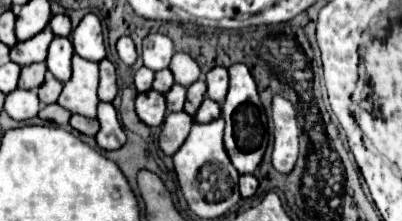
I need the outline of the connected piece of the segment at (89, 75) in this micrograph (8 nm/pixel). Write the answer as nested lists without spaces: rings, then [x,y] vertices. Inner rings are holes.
[[[74,56],[72,78],[64,82],[64,90],[58,98],[58,104],[70,110],[72,114],[96,118],[96,106],[100,104],[100,98],[96,96],[98,80],[100,80],[98,64]]]

